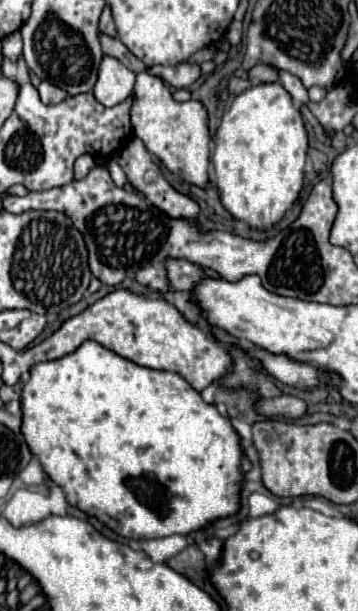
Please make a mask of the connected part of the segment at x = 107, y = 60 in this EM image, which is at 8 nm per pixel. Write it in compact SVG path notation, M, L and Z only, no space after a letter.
M103 57L99 67L99 79L93 95L103 107L115 107L129 99L135 85L135 73L113 57Z

